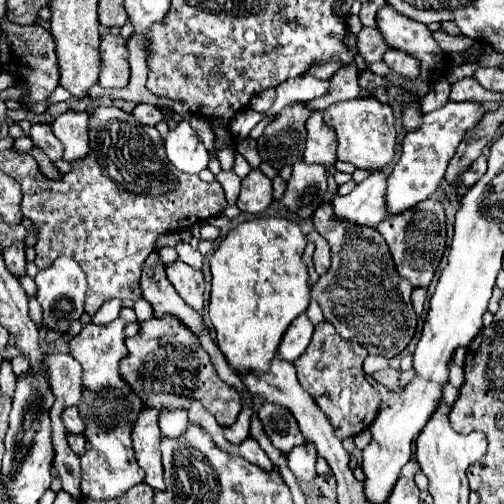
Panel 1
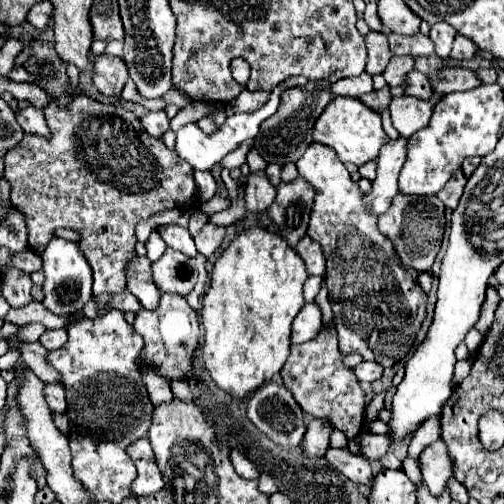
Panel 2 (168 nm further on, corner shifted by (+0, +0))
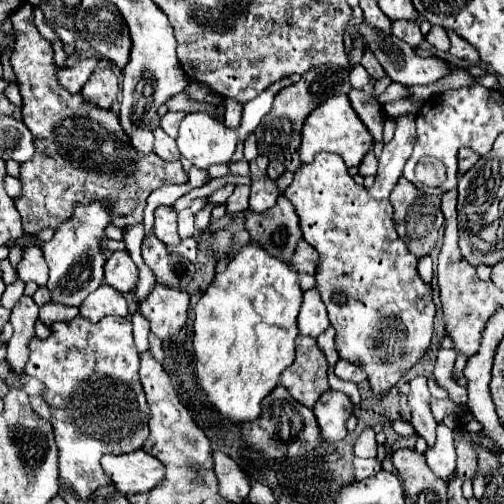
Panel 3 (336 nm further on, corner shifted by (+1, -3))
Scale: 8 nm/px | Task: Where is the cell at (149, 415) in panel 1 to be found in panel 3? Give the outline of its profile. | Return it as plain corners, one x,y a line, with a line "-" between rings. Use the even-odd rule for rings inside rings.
143,449
125,455
107,453
101,457
101,467
123,495
145,493
153,489
165,475
161,461

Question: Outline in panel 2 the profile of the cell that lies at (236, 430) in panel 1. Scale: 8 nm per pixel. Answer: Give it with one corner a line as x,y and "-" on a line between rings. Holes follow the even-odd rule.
232,450
232,452
230,452
230,458
232,458
234,470
238,470
238,474
242,474
242,476
248,478
248,480
258,479
258,469
244,456
244,454
242,454
242,452
240,452
240,450

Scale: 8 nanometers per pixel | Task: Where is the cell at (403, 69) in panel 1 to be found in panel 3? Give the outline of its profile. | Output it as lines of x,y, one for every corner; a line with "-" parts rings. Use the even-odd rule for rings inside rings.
397,19
397,21
393,21
391,33
395,37
399,37
399,39
405,39
411,47
419,47
419,43
423,41
423,33
419,29
419,23
411,21
411,19
407,19
407,21

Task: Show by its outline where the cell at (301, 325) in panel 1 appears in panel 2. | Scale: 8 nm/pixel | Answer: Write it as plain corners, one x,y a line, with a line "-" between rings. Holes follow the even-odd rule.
304,304
302,312
298,312
298,320
294,320
294,332
290,342
294,346
312,340
322,328
322,312
316,304

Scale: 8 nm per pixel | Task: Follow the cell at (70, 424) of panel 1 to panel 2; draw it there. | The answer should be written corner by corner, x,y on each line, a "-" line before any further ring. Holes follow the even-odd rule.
46,384
44,394
46,394
46,400
48,400
52,412
56,412
56,414
66,412
66,394
60,384

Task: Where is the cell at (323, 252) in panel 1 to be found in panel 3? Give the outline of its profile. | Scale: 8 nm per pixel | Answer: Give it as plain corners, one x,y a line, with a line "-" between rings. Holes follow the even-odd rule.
303,239
297,243
297,249
295,249
295,255
291,259
291,267
297,269
299,273
307,273
307,275
315,275
317,271
317,261
319,261
319,255
317,251
305,243

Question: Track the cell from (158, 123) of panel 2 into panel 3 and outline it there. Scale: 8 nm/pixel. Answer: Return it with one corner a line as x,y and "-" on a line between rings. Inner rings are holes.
161,127
153,129
155,133
155,153
165,159
165,161
179,161
179,149
177,149
177,143
175,139
171,139

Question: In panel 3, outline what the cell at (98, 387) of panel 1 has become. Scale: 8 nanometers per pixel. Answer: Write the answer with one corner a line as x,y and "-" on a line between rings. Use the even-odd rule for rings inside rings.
81,315
71,321
53,323
47,339
33,337
33,343
29,343
29,359
23,371
37,377
45,387
43,399
51,407
51,425
59,447
59,487
73,491
77,499
89,499
97,487
111,483
99,459
105,453
119,455
141,449
149,435
149,407
139,381
139,357
131,323
123,317
105,317
93,325

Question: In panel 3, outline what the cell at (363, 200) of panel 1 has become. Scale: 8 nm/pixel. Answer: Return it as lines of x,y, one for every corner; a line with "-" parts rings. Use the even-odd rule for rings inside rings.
407,113
397,117
397,129
395,137
389,145
385,145
381,159
379,159
379,169
375,175
375,183
367,189
367,193
373,199
387,199
403,173
403,167
413,151
415,145
415,113

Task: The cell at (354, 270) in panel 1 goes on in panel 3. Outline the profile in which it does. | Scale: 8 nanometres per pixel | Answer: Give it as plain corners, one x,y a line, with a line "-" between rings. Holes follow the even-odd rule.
319,153
313,163
301,165
293,183
283,193
299,215
299,227
303,239
317,249
317,291
327,307
331,327
337,331
335,345
339,357
359,365
367,373
369,389
385,397
399,379
427,353
433,337
435,305
431,299
431,285
423,283
417,273
417,257
409,253
405,241
397,235
393,223
391,203
377,201
367,195
363,185
357,185
347,173
347,167
339,155

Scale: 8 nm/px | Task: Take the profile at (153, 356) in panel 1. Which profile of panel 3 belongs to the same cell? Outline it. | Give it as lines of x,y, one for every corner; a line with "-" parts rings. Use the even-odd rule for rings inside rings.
157,283
149,297
141,303
139,311
151,323
151,331
161,341
171,341
185,327
189,309
189,295
175,287

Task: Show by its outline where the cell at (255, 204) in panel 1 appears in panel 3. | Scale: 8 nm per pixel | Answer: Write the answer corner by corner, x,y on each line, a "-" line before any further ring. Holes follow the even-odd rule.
261,155
251,161
251,181
253,183
251,183
249,209
255,213
263,213
269,207
273,207
277,203
277,197
281,195
277,183
267,177
267,165
269,165
269,159

